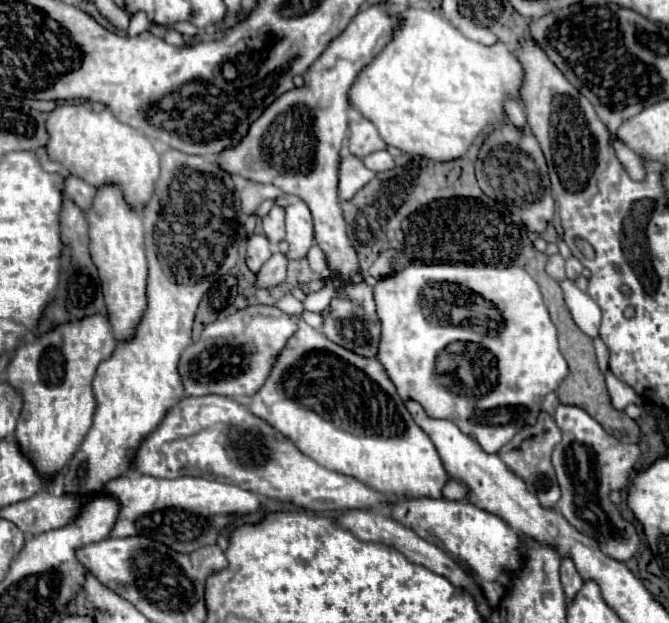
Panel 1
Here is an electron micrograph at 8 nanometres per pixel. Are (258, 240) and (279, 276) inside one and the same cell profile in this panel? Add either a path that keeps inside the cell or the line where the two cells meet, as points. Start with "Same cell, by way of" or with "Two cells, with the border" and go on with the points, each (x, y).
Two cells, with the border (256, 273), (259, 273), (259, 270), (263, 267), (263, 264), (267, 260), (269, 260), (269, 258), (271, 258), (274, 250)

